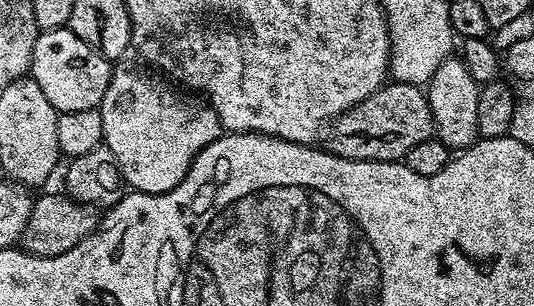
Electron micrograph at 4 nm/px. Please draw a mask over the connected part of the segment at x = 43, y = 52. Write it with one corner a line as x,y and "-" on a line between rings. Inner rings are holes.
67,26
42,31
35,42
31,78
39,82
39,90
58,114
71,110
91,110
100,105
103,94
107,94
109,79
113,76
110,61
100,56
94,48
87,46

